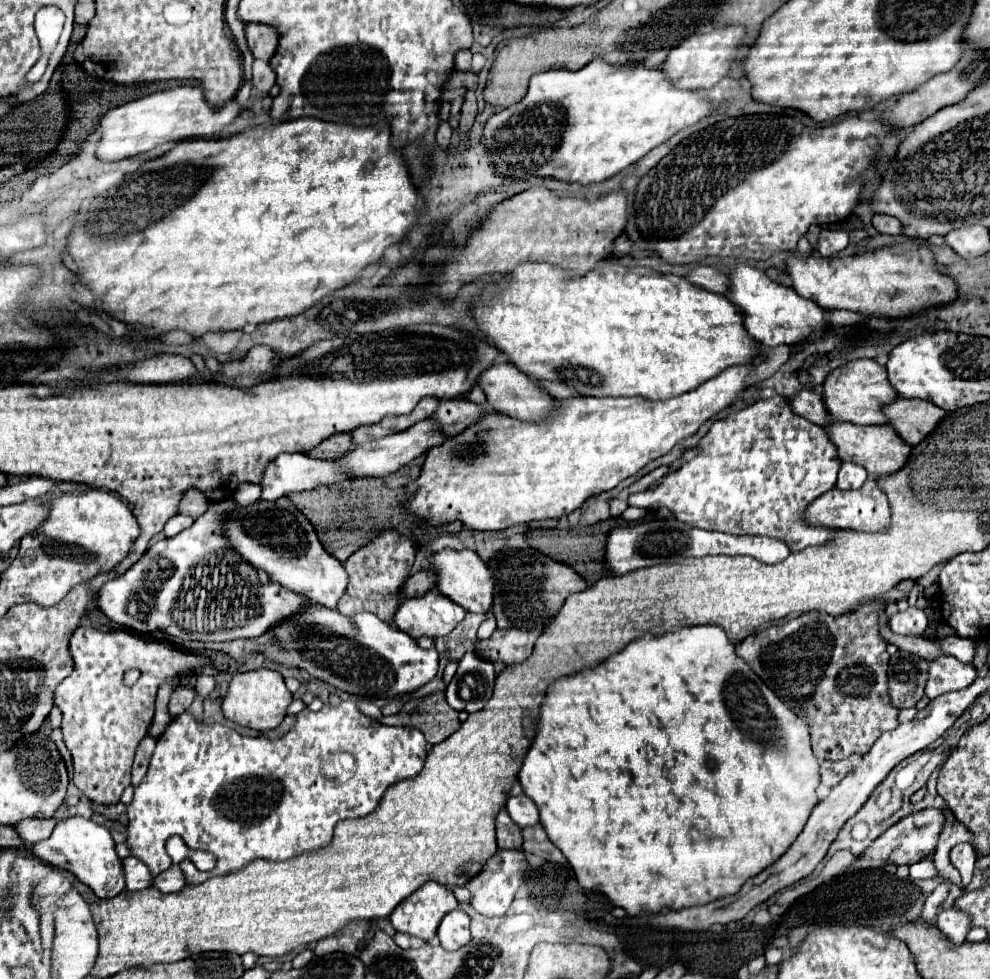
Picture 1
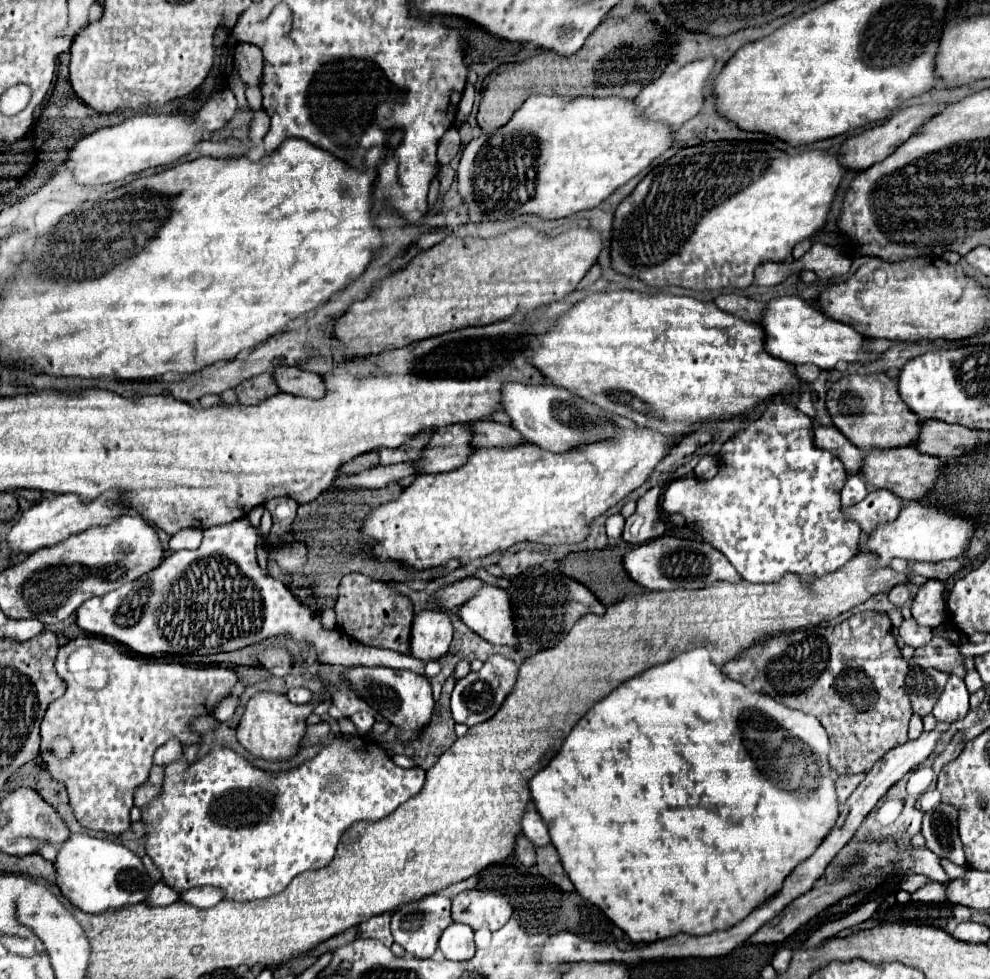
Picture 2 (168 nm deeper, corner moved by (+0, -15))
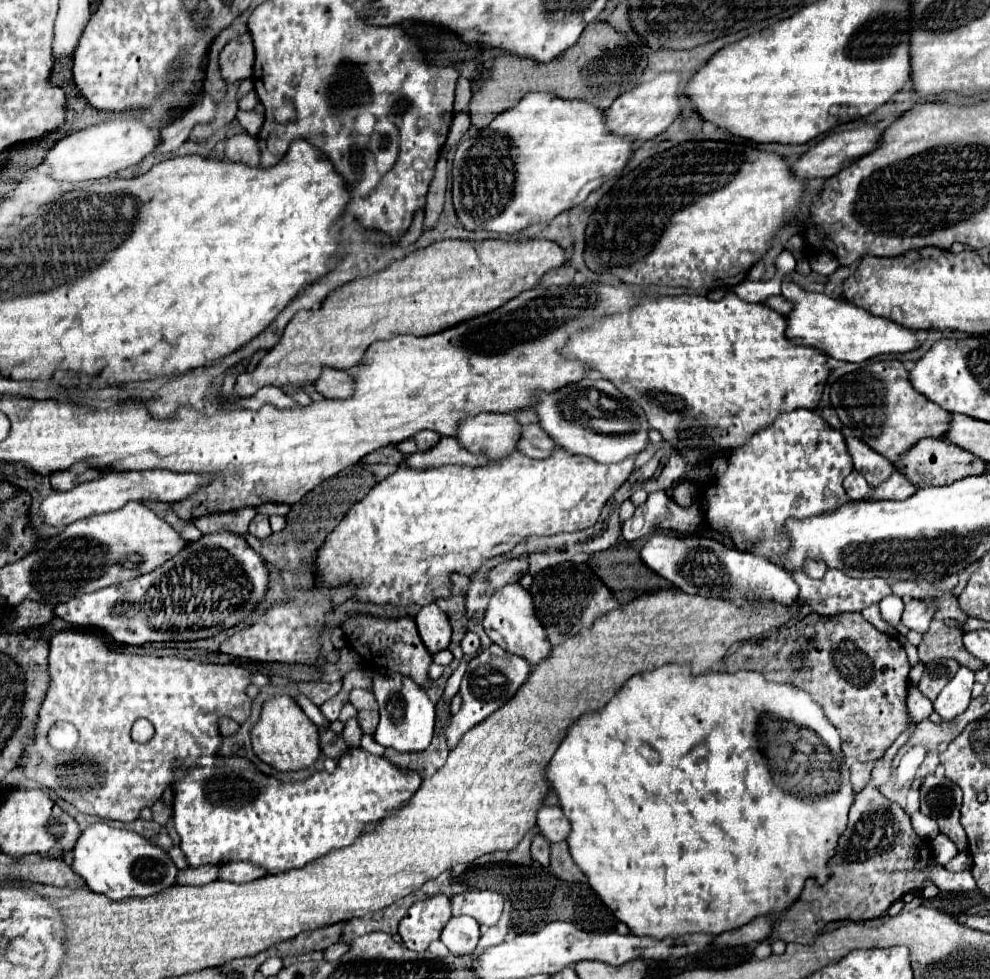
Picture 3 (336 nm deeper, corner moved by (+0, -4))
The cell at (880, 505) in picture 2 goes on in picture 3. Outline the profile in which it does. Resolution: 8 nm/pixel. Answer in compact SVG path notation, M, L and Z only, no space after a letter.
M894 471L888 481L884 481L880 487L872 489L870 499L906 499L914 491L916 491L916 487L900 471Z

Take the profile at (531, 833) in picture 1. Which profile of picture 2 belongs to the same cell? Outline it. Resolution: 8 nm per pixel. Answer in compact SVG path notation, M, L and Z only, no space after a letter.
M540 846L536 848L536 870L538 874L542 874L544 878L548 878L550 882L554 882L556 886L560 886L562 890L574 890L570 878L566 876L558 854L554 852L554 846Z

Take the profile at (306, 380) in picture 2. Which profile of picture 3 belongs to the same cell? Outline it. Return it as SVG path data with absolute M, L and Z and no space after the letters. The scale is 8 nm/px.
M324 369L316 381L316 391L326 399L348 399L354 395L354 375L342 369Z

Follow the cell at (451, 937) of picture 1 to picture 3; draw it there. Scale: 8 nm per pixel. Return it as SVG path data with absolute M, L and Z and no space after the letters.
M452 917L442 931L442 943L454 955L470 955L480 939L478 923L472 917Z

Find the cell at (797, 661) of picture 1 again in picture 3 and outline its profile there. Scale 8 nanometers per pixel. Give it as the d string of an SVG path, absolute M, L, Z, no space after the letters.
M810 613L804 619L788 623L772 637L746 641L726 659L728 673L736 673L742 669L758 671L772 681L792 683L806 689L818 701L818 705L822 705L826 717L830 717L830 721L840 729L842 751L846 757L858 761L876 761L908 727L904 699L910 665L906 659L906 651L898 639L874 629L874 625L864 621L860 613L842 613L836 617L822 617L818 613Z

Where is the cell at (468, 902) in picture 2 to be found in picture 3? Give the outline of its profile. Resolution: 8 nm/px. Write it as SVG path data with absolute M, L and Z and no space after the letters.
M474 889L450 897L452 915L470 915L480 925L496 925L502 915L504 897L490 889Z

